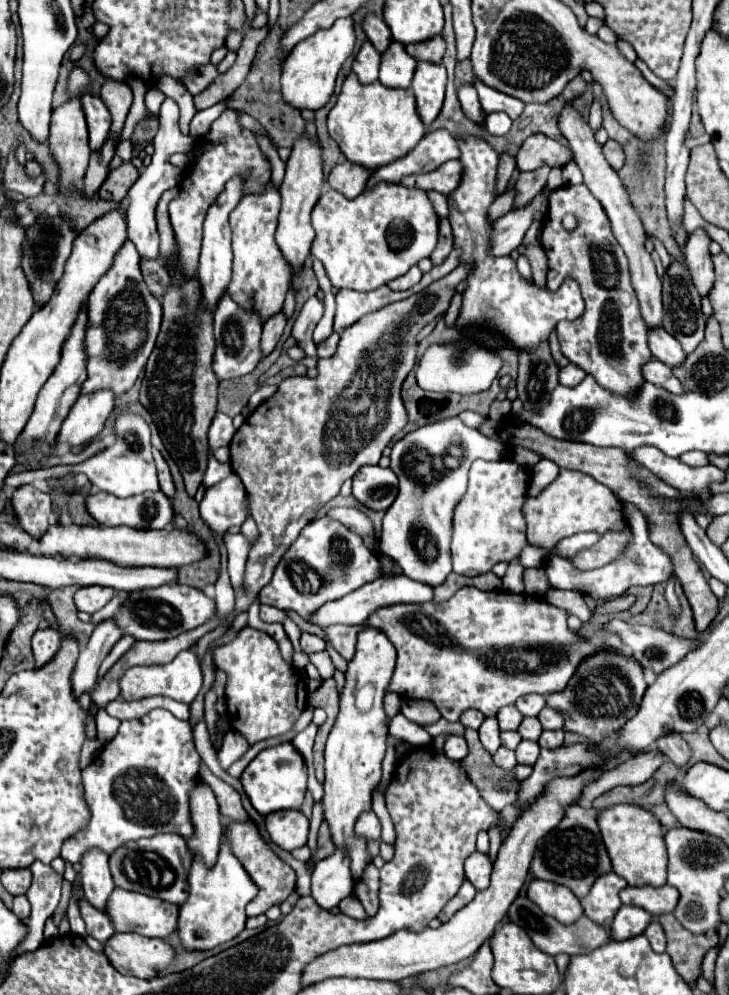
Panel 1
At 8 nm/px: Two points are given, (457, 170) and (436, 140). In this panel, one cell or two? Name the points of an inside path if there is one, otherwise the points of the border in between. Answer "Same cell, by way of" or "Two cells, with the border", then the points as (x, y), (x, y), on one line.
Two cells, with the border (403, 178), (414, 174), (427, 174), (431, 171), (436, 171), (440, 166), (443, 166), (443, 163), (446, 163), (447, 161), (460, 160)

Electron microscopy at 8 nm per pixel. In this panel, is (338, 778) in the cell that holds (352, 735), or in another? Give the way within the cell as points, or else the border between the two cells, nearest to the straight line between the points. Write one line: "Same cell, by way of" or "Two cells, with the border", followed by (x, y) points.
Same cell, by way of (346, 757)

